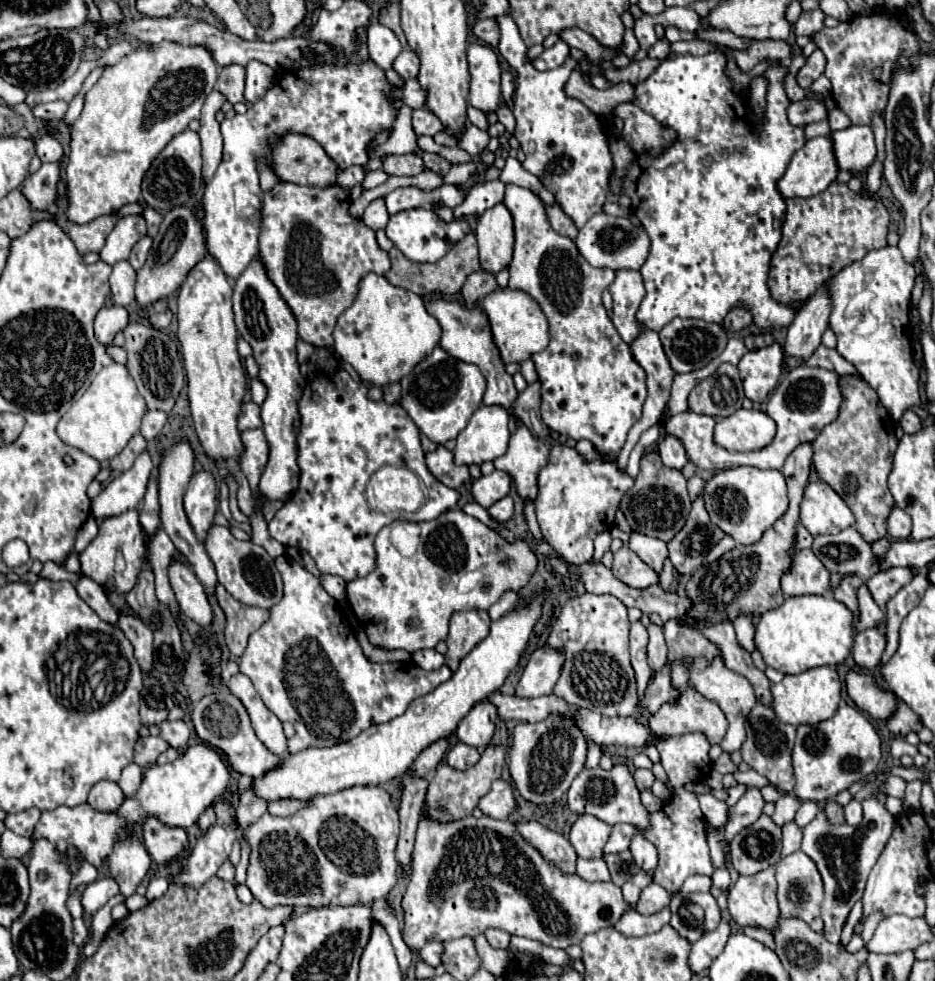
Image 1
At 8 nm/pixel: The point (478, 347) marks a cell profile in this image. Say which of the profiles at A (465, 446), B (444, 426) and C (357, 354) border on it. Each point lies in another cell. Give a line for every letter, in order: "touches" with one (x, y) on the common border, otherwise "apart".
A: touches (499, 406)
B: touches (469, 363)
C: touches (436, 320)

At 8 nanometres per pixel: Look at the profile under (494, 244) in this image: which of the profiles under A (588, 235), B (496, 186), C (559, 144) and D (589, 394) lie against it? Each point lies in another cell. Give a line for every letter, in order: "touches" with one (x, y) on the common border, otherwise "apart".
A: apart
B: touches (486, 210)
C: apart
D: touches (509, 211)

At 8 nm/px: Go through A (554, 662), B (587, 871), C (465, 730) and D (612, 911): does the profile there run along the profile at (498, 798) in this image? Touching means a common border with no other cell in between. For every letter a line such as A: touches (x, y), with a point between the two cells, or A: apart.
A: apart
B: apart
C: apart
D: touches (495, 818)

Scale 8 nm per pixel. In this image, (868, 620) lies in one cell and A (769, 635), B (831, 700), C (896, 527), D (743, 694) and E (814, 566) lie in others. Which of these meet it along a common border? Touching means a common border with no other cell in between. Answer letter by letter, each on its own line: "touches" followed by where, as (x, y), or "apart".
A: touches (851, 624)
B: apart
C: apart
D: apart
E: apart

